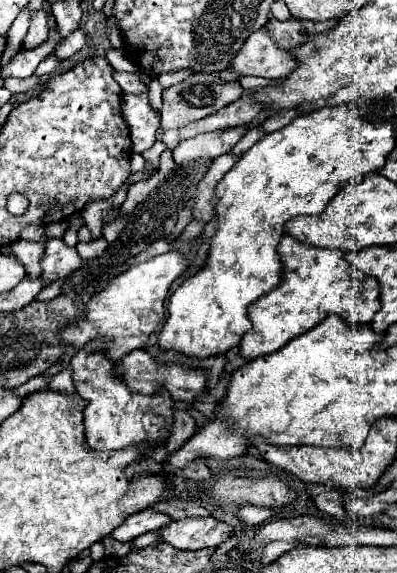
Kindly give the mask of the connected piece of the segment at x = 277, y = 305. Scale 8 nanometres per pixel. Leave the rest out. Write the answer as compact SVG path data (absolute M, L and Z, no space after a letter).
M283 236L279 244L279 254L283 256L283 274L277 290L261 296L247 310L253 328L241 338L241 356L253 360L257 356L271 354L285 346L289 340L305 334L325 320L329 312L347 320L347 324L359 326L369 324L381 308L379 282L371 276L361 274L347 260L347 252L309 246L295 240L293 236Z

